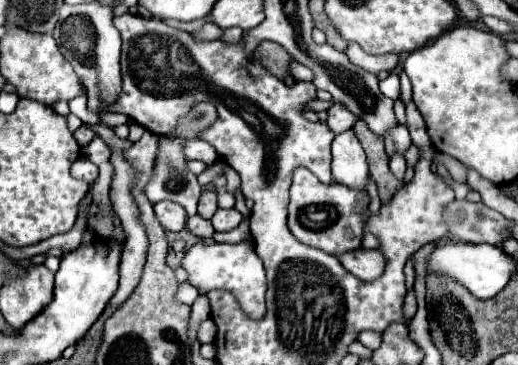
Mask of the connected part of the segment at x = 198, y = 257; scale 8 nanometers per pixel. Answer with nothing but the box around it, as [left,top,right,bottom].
[183,242,265,318]

